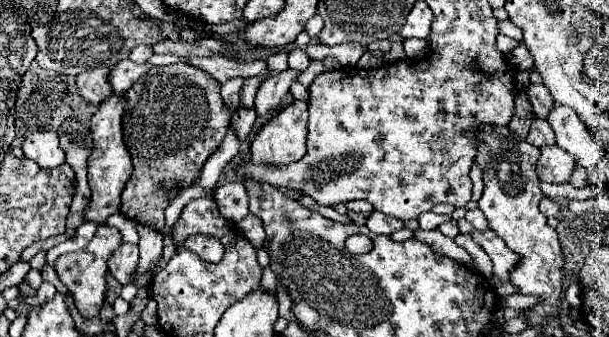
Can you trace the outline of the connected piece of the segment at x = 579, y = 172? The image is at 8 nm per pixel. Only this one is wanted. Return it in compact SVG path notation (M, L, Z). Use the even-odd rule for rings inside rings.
M576 165L576 169L574 169L574 171L576 171L576 173L574 173L574 177L570 179L570 185L572 185L572 187L576 187L576 189L580 189L580 187L588 187L590 183L588 183L588 173L586 173L586 169Z

